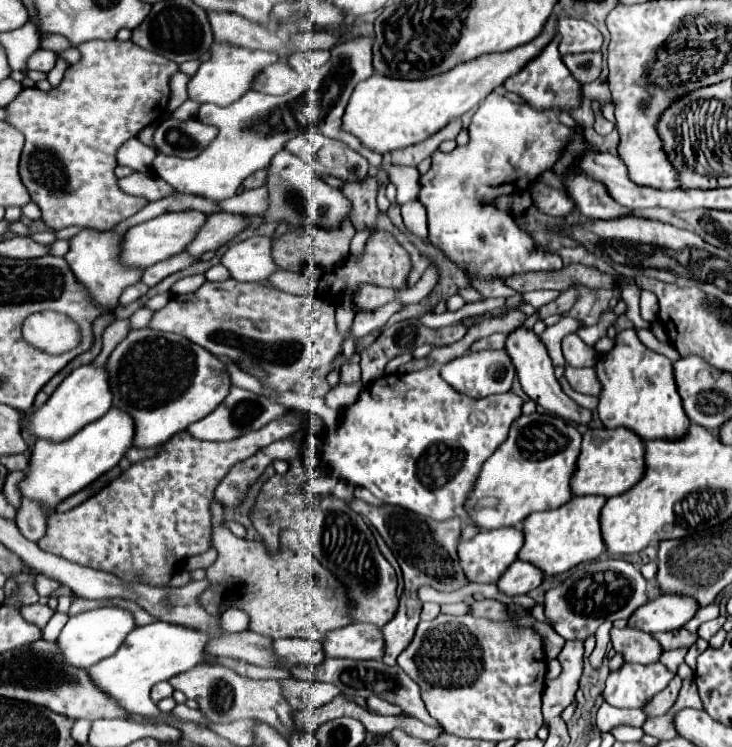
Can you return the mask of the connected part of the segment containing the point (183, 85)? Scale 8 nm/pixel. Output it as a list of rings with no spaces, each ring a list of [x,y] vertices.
[[[175,73],[171,79],[171,99],[169,99],[169,111],[175,111],[185,99],[187,99],[187,81],[189,77],[185,73]]]

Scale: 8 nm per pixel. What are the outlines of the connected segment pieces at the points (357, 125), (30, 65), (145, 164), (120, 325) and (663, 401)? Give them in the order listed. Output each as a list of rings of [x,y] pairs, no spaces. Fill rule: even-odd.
[[[551,15],[543,33],[531,43],[515,47],[507,53],[481,55],[437,77],[429,77],[421,81],[401,81],[401,79],[389,79],[379,73],[373,73],[369,79],[361,81],[353,91],[343,115],[341,129],[357,137],[363,147],[379,155],[387,155],[397,149],[419,145],[421,141],[429,139],[439,129],[443,129],[449,121],[461,117],[471,107],[479,105],[509,75],[517,73],[527,61],[531,61],[553,39],[555,27],[557,27],[557,17]]]
[[[37,49],[29,59],[27,59],[27,67],[25,71],[29,69],[37,69],[37,71],[51,71],[55,67],[55,61],[57,61],[57,55],[53,51],[45,51],[45,49]]]
[[[137,137],[125,141],[119,149],[117,149],[117,163],[119,165],[127,165],[133,171],[141,171],[141,173],[149,173],[153,169],[153,159],[155,159],[155,151],[147,145],[143,145]]]
[[[118,319],[105,329],[102,335],[101,353],[95,357],[95,361],[91,365],[101,367],[107,361],[107,357],[109,357],[113,349],[127,336],[129,325],[129,319]]]
[[[623,329],[613,349],[599,357],[597,373],[603,383],[599,395],[599,417],[605,427],[625,427],[643,441],[649,439],[681,439],[689,429],[689,419],[681,409],[681,397],[673,379],[673,363],[665,355],[647,349],[635,329]]]

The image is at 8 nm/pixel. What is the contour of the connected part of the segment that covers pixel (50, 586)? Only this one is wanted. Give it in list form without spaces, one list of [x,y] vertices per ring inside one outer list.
[[[31,569],[31,571],[33,571],[33,575],[37,577],[37,593],[39,593],[41,597],[47,597],[47,595],[57,587],[57,581],[53,581],[53,579],[37,573],[35,569]]]

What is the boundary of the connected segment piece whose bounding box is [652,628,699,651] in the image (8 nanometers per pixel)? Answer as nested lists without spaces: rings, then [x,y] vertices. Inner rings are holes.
[[[684,628],[672,632],[655,633],[652,635],[661,643],[664,651],[678,647],[690,647],[699,637],[697,634],[689,633],[689,631]]]

